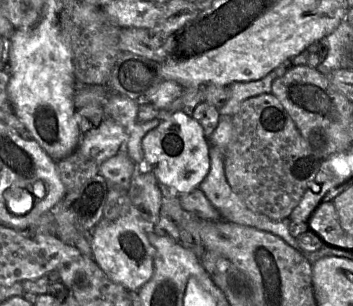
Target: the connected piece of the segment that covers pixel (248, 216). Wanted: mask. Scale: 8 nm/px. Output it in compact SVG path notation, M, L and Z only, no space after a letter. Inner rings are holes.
M213 144L209 146L210 170L199 185L224 221L272 233L288 245L300 250L297 239L289 232L290 219L274 221L249 209L243 199L229 186L224 172L223 153Z

